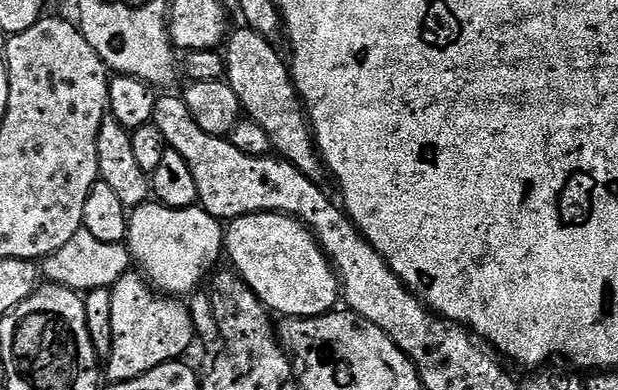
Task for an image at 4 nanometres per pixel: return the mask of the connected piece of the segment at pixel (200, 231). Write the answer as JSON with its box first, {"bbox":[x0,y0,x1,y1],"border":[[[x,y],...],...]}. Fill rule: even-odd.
{"bbox":[126,203,225,295],"border":[[[148,203],[130,210],[126,244],[142,276],[164,295],[191,293],[216,268],[225,253],[225,225],[201,207],[174,209]]]}

